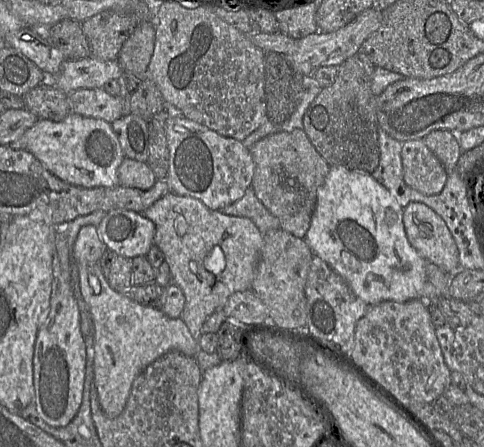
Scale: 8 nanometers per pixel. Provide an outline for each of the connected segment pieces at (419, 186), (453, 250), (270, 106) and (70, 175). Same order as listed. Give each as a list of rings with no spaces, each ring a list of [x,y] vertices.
[[[423,139],[403,142],[401,157],[408,186],[425,195],[436,195],[443,190],[448,173]]]
[[[421,202],[404,208],[403,223],[410,244],[427,261],[454,274],[460,269],[457,245],[440,215]]]
[[[265,53],[266,114],[272,123],[282,124],[297,108],[311,78],[295,71],[284,55]]]
[[[70,113],[64,120],[38,120],[25,132],[25,150],[31,152],[52,174],[71,185],[95,188],[119,185],[118,168],[125,156],[111,124],[97,119]]]

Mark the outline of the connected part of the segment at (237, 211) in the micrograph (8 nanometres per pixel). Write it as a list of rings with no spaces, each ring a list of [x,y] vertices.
[[[252,185],[241,199],[219,211],[230,216],[249,218],[262,234],[281,228],[278,218],[272,215],[257,198]]]

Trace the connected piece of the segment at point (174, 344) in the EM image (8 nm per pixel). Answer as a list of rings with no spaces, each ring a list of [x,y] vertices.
[[[98,263],[78,264],[80,290],[94,323],[94,384],[104,414],[118,417],[125,409],[133,381],[153,361],[169,351],[195,357],[201,350],[181,318],[169,318],[159,308],[139,304],[114,290]]]

